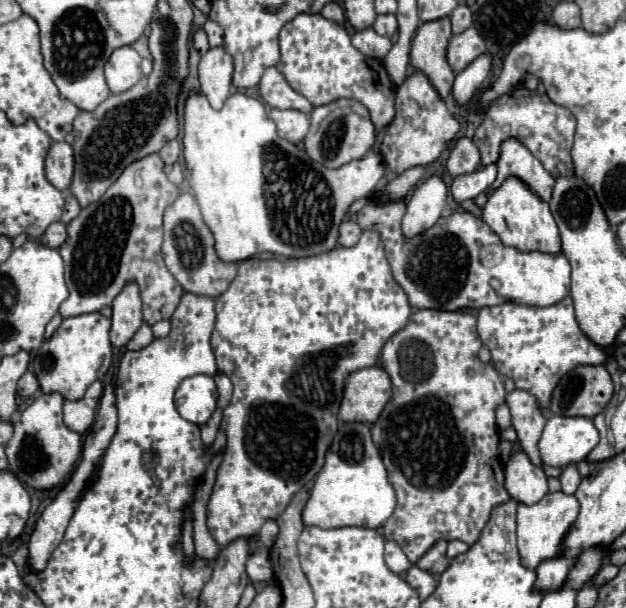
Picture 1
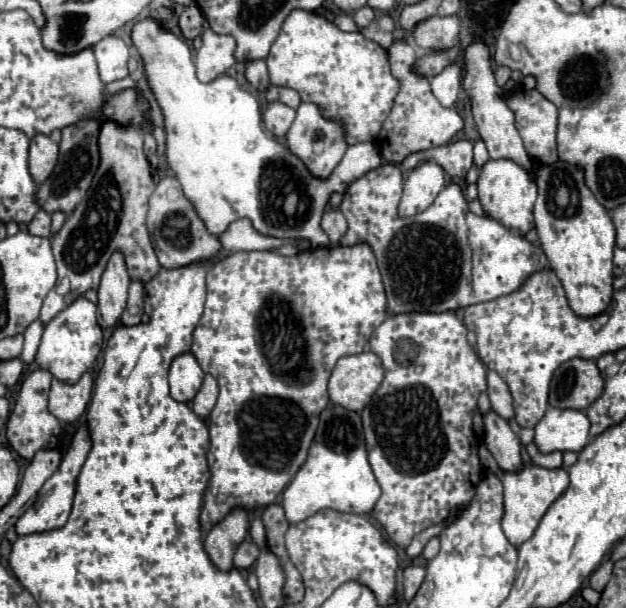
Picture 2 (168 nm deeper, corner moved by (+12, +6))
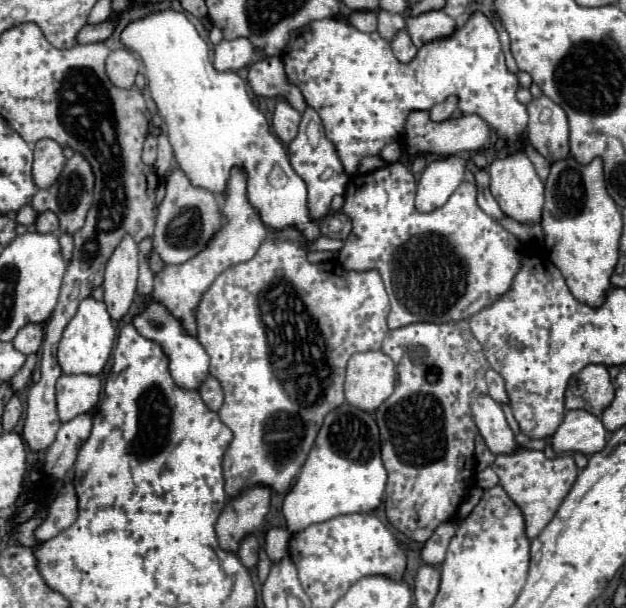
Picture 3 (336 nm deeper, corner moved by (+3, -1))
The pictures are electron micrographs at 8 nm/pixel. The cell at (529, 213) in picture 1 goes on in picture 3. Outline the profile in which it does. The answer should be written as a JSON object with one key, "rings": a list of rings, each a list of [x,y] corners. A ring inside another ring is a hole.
{"rings":[[[515,151],[511,155],[497,157],[489,167],[491,177],[491,193],[497,199],[499,207],[519,223],[539,223],[541,207],[543,207],[543,181],[535,173],[535,167],[527,159],[525,151]]]}

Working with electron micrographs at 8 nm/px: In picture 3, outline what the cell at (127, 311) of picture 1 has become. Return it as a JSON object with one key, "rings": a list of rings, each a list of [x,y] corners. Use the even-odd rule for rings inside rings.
{"rings":[[[125,235],[125,239],[117,245],[113,255],[109,257],[109,263],[105,267],[105,305],[111,315],[111,319],[121,319],[133,299],[137,289],[137,243],[131,235]]]}

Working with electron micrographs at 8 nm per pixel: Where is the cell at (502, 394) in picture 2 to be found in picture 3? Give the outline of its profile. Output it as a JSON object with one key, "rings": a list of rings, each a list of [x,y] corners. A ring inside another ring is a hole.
{"rings":[[[489,367],[489,369],[485,371],[485,379],[487,379],[487,385],[489,385],[489,395],[491,395],[497,403],[509,403],[503,377]]]}

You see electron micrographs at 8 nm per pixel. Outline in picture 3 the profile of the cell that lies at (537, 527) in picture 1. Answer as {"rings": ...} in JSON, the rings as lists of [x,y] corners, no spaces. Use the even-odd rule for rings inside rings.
{"rings":[[[517,445],[515,451],[509,455],[497,455],[493,465],[495,473],[499,475],[499,485],[507,491],[507,495],[519,505],[519,509],[525,515],[529,539],[535,539],[545,529],[545,525],[553,519],[555,511],[559,509],[561,501],[565,499],[565,495],[577,479],[577,465],[573,457],[559,455],[549,459],[543,451],[525,449],[521,445]]]}

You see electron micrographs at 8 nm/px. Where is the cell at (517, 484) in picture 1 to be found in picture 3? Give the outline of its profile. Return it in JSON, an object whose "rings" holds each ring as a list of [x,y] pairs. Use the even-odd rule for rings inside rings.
{"rings":[[[471,395],[471,413],[479,435],[485,439],[491,453],[511,453],[515,449],[515,435],[507,425],[507,419],[501,411],[501,405],[493,401],[489,395]]]}

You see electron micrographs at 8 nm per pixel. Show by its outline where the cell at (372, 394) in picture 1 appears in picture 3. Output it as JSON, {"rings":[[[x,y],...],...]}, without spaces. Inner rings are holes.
{"rings":[[[383,351],[357,353],[347,363],[345,397],[357,409],[375,411],[395,389],[395,363]]]}

